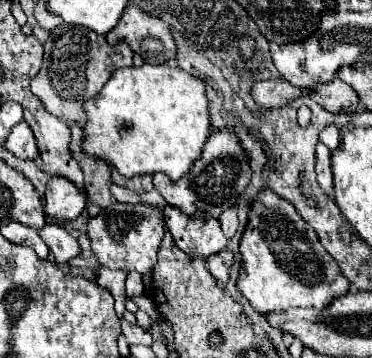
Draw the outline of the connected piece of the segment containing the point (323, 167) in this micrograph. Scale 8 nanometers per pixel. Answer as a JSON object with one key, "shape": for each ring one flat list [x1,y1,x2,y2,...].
{"shape":[[322,142,316,144,316,174,324,194,332,196,334,190,332,190,332,170,330,170,330,150]]}

